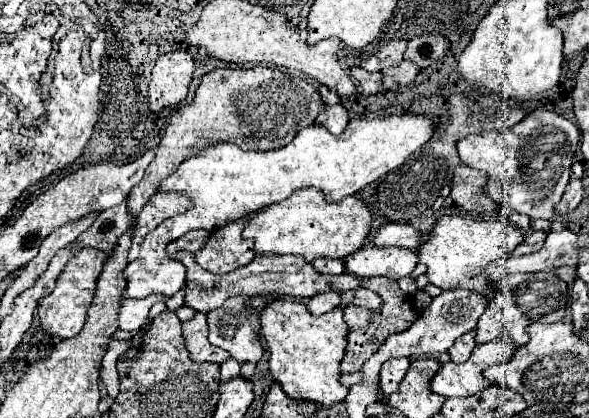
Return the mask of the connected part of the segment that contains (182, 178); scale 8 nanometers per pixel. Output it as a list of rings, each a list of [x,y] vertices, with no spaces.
[[[395,113],[387,117],[355,115],[341,135],[333,135],[315,123],[301,129],[287,147],[265,153],[243,151],[233,143],[205,147],[197,157],[183,161],[179,169],[161,183],[159,191],[187,193],[195,207],[161,223],[145,237],[139,257],[125,269],[129,281],[125,297],[147,297],[151,293],[175,295],[185,285],[185,267],[169,259],[165,247],[187,231],[219,229],[249,213],[255,213],[257,209],[263,209],[265,205],[283,201],[293,191],[305,187],[323,191],[329,201],[341,201],[343,197],[361,191],[365,185],[403,165],[409,155],[433,137],[435,129],[437,125],[431,117],[417,113]]]

